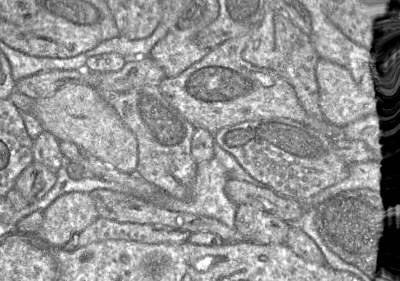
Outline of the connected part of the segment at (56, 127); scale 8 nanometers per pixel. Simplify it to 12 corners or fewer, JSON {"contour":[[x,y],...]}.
{"contour":[[64,85],[32,114],[59,142],[136,174],[136,137],[95,88]]}

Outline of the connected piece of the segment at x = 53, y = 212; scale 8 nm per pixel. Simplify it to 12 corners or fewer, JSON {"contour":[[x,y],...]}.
{"contour":[[86,192],[64,194],[36,234],[63,247],[99,218]]}

